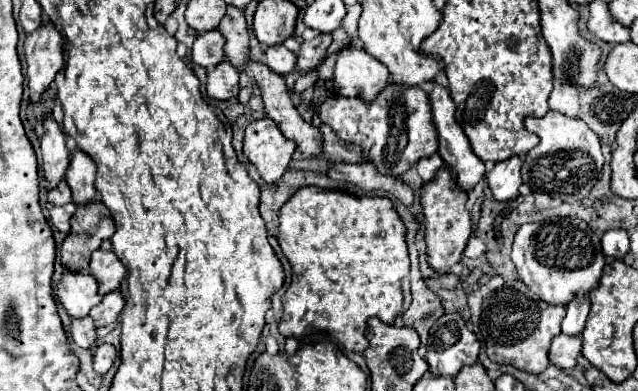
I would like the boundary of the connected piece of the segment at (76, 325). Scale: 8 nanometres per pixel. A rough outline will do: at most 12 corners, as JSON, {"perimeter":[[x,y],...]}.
{"perimeter":[[91,317],[73,319],[69,331],[73,343],[89,349],[95,343]]}

